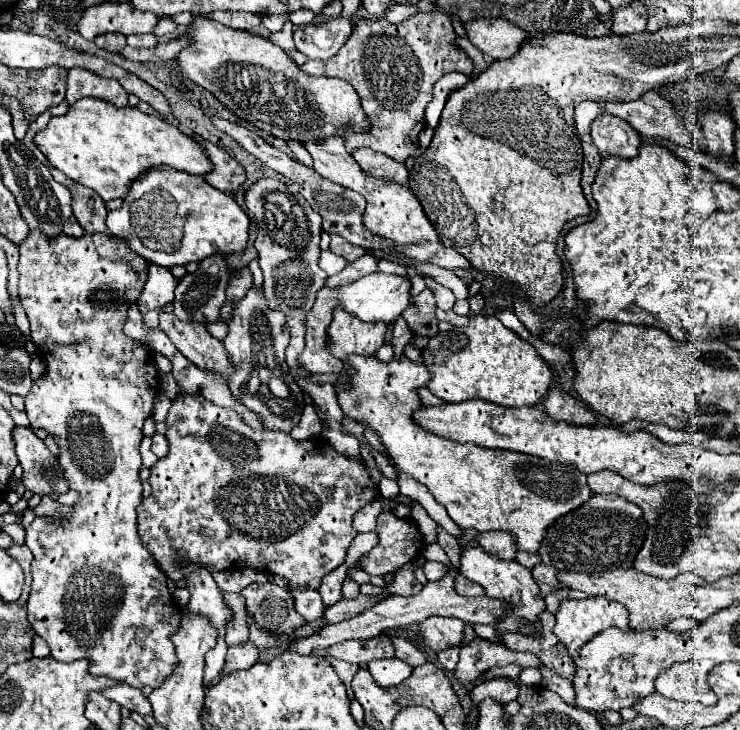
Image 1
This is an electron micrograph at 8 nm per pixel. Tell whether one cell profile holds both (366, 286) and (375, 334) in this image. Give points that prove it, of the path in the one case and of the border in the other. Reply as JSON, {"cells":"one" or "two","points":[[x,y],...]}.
{"cells":"two","points":[[327,343],[327,329],[333,322],[334,312],[340,308],[354,315],[362,322],[378,323],[382,321],[387,324]]}

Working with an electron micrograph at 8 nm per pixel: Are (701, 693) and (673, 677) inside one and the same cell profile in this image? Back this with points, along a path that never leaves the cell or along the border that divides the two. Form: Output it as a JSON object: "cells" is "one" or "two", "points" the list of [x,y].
{"cells":"one","points":[[697,696]]}

